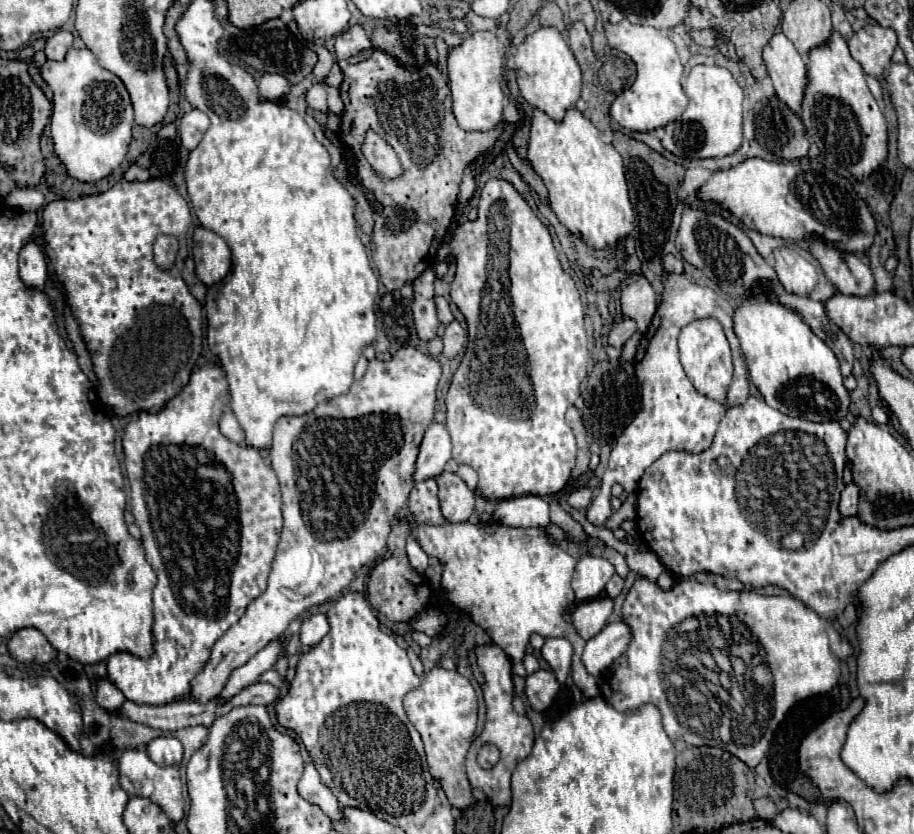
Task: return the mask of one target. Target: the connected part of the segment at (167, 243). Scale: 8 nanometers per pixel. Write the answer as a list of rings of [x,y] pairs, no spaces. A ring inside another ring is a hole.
[[[159,235],[155,239],[153,253],[155,253],[155,263],[159,265],[159,269],[167,271],[173,267],[177,249],[179,249],[179,243],[177,243],[177,237],[173,237],[173,235]]]

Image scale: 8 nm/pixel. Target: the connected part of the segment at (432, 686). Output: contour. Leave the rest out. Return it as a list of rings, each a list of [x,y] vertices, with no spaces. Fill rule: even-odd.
[[[435,665],[423,677],[421,685],[405,695],[403,707],[407,711],[409,721],[413,723],[413,727],[419,731],[423,739],[429,773],[445,791],[451,807],[459,811],[473,807],[475,803],[473,787],[469,783],[467,767],[465,767],[467,751],[473,743],[473,735],[477,729],[477,713],[479,713],[479,701],[473,685],[457,671],[447,671]]]

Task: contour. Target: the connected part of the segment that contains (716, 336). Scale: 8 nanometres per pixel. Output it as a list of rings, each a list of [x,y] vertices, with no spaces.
[[[699,319],[689,323],[679,335],[679,353],[681,353],[681,363],[685,367],[685,373],[691,379],[693,387],[701,395],[725,403],[731,375],[733,375],[733,363],[731,363],[731,349],[725,339],[721,323],[715,319]]]

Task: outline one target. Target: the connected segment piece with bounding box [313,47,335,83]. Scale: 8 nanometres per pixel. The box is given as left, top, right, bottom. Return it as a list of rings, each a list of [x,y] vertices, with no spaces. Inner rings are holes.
[[[315,47],[315,53],[319,55],[319,61],[317,61],[315,69],[313,69],[313,75],[321,83],[327,77],[327,73],[329,73],[329,69],[331,69],[331,65],[333,65],[335,59],[333,59],[333,55],[325,47]]]

